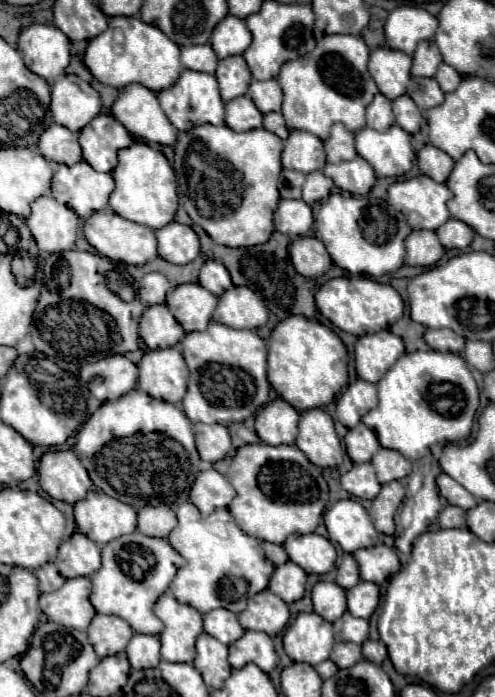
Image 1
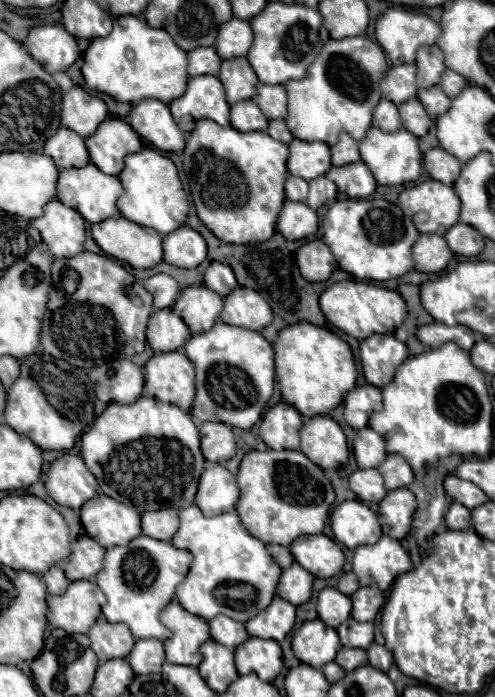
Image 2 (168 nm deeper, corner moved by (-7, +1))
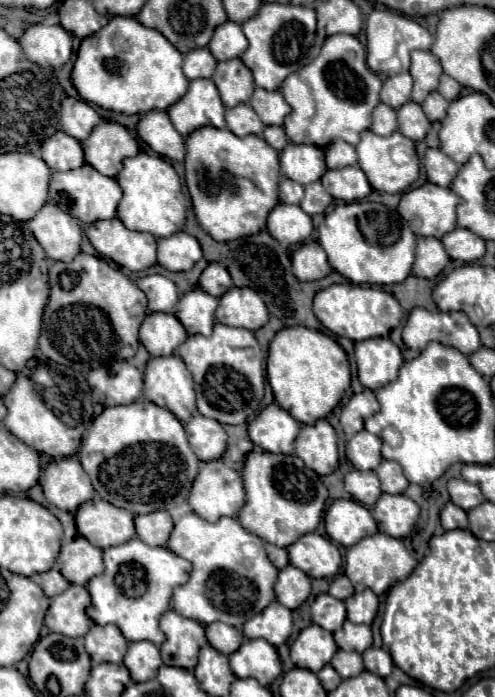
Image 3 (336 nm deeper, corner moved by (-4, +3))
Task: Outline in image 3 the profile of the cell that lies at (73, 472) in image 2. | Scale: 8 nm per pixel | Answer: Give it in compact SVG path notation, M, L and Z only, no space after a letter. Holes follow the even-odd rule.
M76 457L52 461L40 479L44 497L50 505L74 513L82 503L94 497L92 483Z

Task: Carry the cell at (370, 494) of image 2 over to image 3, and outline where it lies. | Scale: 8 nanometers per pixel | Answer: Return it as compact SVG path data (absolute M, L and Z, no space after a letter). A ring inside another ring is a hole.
M350 471L346 475L346 491L352 495L352 499L372 507L376 499L382 495L380 481L374 471Z

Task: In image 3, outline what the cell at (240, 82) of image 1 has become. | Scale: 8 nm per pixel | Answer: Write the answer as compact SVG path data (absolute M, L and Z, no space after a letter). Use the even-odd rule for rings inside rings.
M240 59L222 61L216 67L216 73L212 77L214 85L220 91L222 103L226 107L236 107L240 103L248 103L254 91L254 79L248 67Z

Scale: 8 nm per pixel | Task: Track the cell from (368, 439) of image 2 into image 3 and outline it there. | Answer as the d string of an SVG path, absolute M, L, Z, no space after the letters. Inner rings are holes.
M360 431L346 443L346 457L358 471L372 471L382 461L380 447L382 441L376 435L368 431Z

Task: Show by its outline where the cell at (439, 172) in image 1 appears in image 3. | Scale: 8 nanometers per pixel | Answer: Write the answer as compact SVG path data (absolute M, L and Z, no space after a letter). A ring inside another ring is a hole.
M428 149L424 155L424 169L428 175L428 181L440 187L450 187L452 179L458 173L458 165L444 155L440 149Z

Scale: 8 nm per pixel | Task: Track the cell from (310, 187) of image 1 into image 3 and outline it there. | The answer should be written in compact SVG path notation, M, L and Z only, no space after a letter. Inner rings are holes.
M310 183L304 187L304 199L300 201L300 207L308 213L308 215L316 215L316 213L324 213L326 207L332 203L332 197L324 191L322 183Z

